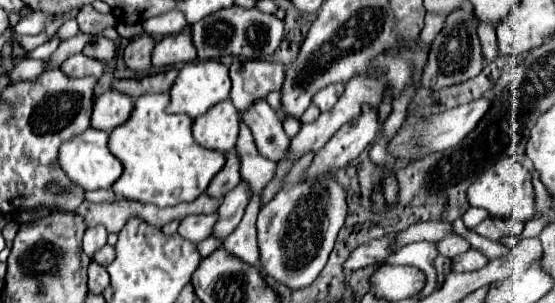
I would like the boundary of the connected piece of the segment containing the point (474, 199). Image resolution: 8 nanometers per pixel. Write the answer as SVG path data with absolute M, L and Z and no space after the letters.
M500 159L492 167L488 167L470 187L468 187L468 203L474 207L486 209L492 217L510 217L516 221L528 221L534 215L534 185L532 173L522 167L514 159Z

